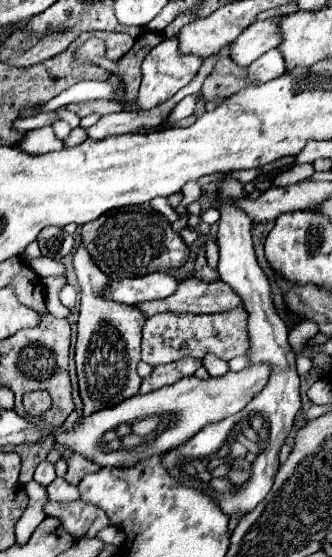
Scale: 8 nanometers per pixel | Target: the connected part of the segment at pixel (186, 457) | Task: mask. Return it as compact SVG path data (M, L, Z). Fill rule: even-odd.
M226 174L220 182L218 182L218 190L216 196L220 196L220 228L218 228L218 248L220 248L220 262L218 262L218 274L220 278L232 286L232 290L244 300L244 306L248 310L248 336L250 336L250 362L270 362L274 366L272 376L266 384L266 388L254 396L254 400L238 414L224 418L216 424L208 424L206 428L202 428L196 436L192 436L186 444L180 444L172 450L168 450L166 454L162 454L162 464L166 466L168 474L172 478L176 478L182 486L188 488L196 488L202 494L206 494L208 498L212 498L220 510L226 516L232 516L238 512L238 520L242 516L246 516L252 508L256 508L266 494L270 492L272 484L274 484L274 476L278 472L278 452L282 448L282 444L286 442L294 418L300 410L300 394L298 394L298 374L296 374L296 366L294 366L294 352L288 344L288 328L284 324L284 320L280 316L276 316L276 308L272 302L272 292L270 292L270 284L268 278L264 274L264 270L258 266L256 256L254 256L254 248L252 248L252 238L250 238L250 230L252 230L252 220L248 218L248 214L244 210L240 210L236 206L238 200L246 198L246 190L244 184L236 178L232 178L230 174Z

